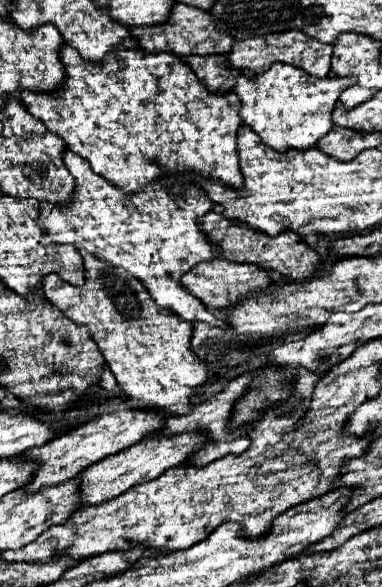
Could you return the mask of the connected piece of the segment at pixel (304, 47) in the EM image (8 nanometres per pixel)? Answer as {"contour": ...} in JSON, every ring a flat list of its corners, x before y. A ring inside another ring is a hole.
{"contour":[[291,29,291,31,281,31,281,33,269,33,265,37,251,37,237,41,229,53,229,63,237,69,251,69,253,73,263,73,267,71,273,63,291,63,299,69,305,69,309,75,315,77,325,77,331,71,331,55,333,55,333,45,321,43,317,39,307,37,303,31]]}

